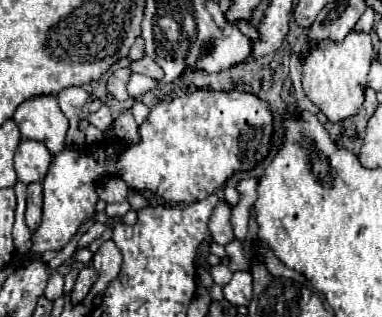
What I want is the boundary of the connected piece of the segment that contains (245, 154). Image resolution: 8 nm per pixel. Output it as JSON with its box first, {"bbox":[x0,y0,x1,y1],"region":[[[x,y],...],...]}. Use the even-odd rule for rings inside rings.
{"bbox":[33,91,273,253],"region":[[[195,91],[191,95],[181,95],[169,103],[159,103],[151,109],[149,119],[139,127],[141,143],[129,145],[107,145],[101,143],[93,151],[77,151],[77,149],[63,149],[59,155],[53,157],[53,163],[45,175],[45,191],[43,191],[43,217],[39,227],[33,231],[33,253],[43,251],[61,251],[69,239],[77,233],[77,229],[95,215],[93,207],[99,201],[95,193],[95,183],[103,175],[119,175],[131,189],[143,191],[151,189],[159,197],[171,203],[193,203],[201,201],[207,195],[215,193],[233,173],[247,171],[255,163],[267,157],[271,149],[271,135],[273,135],[273,115],[259,97],[243,91]]]}

